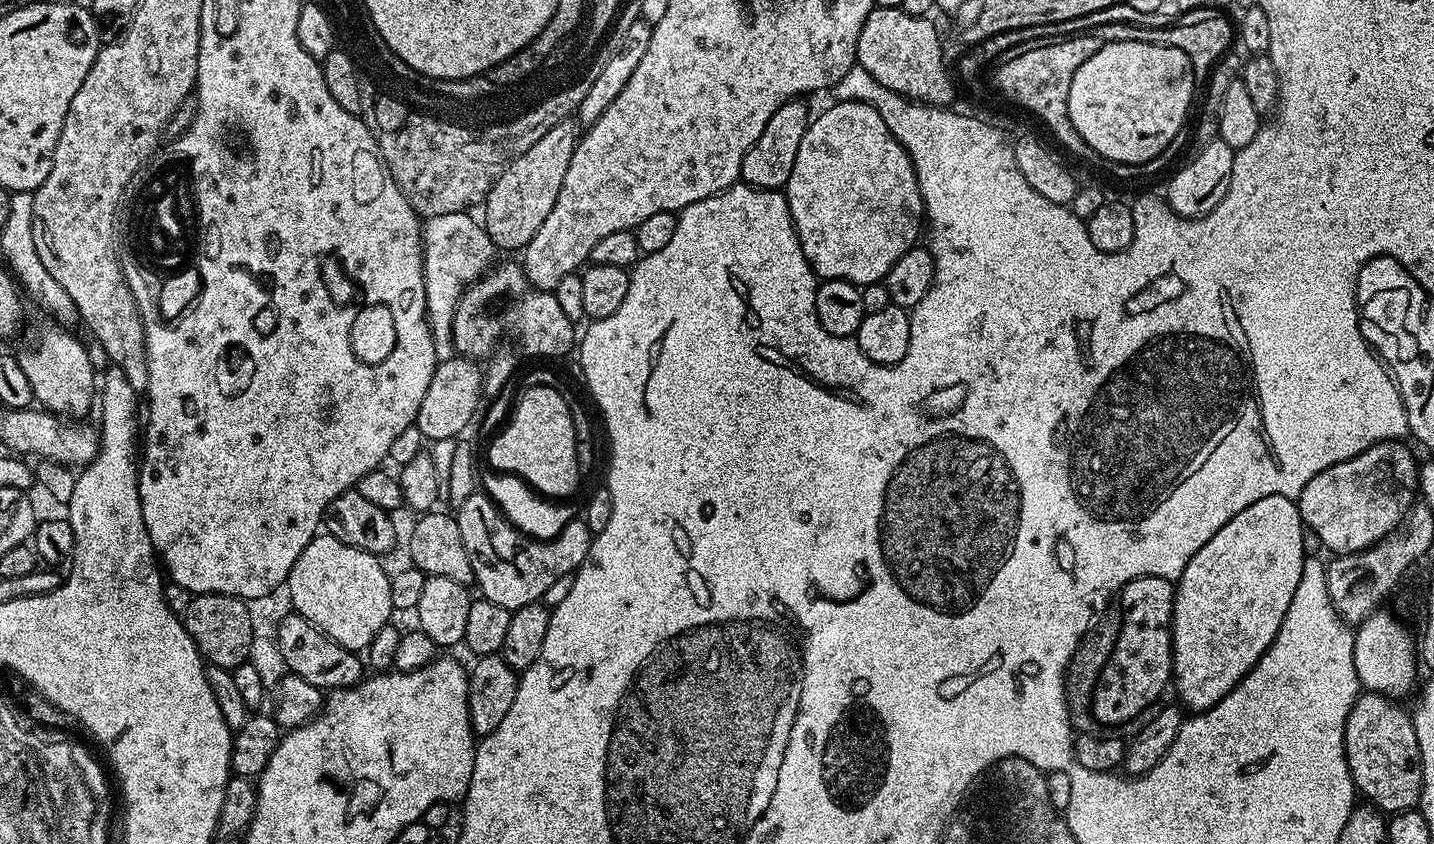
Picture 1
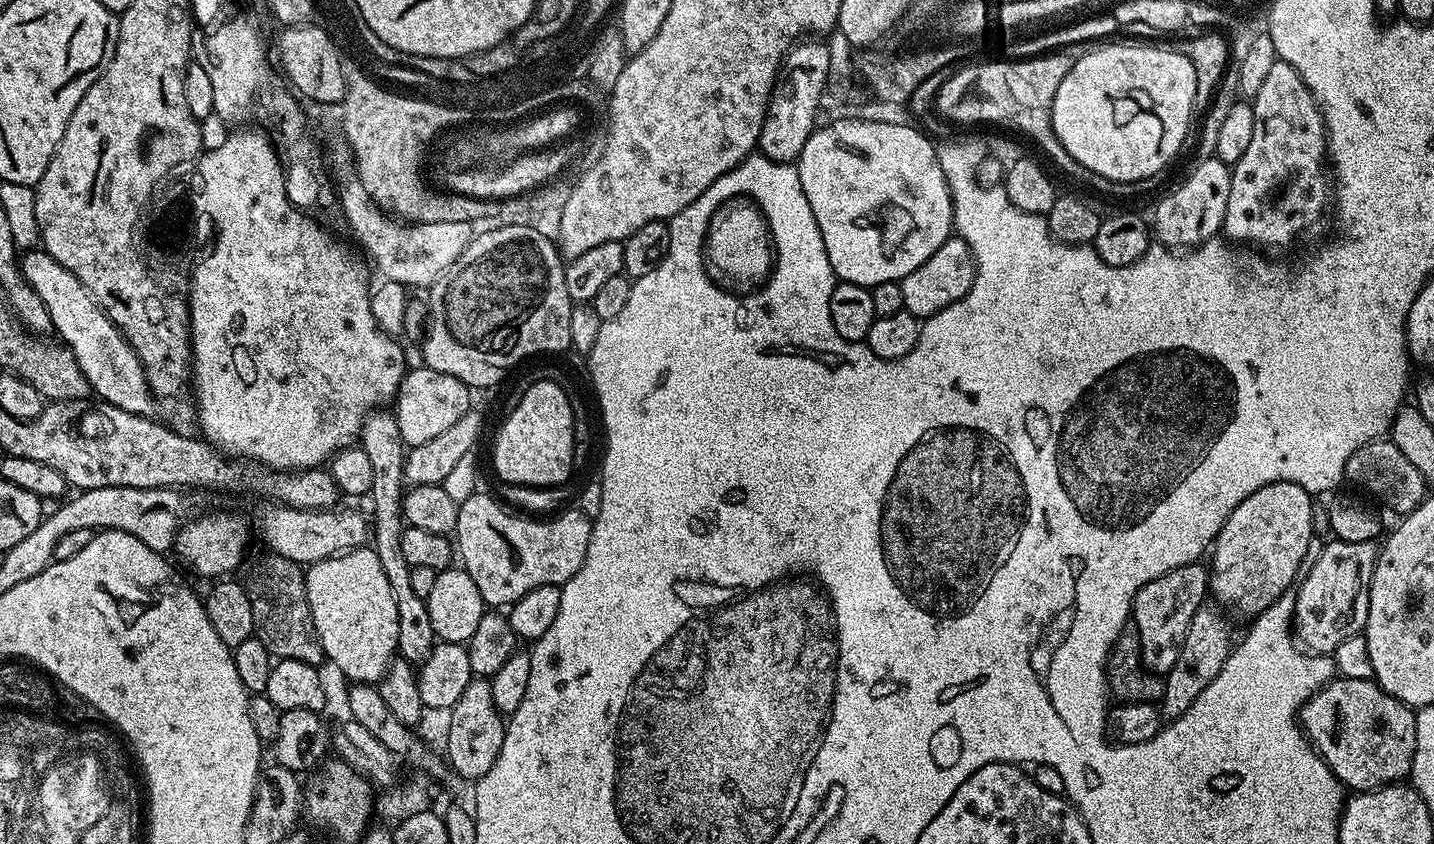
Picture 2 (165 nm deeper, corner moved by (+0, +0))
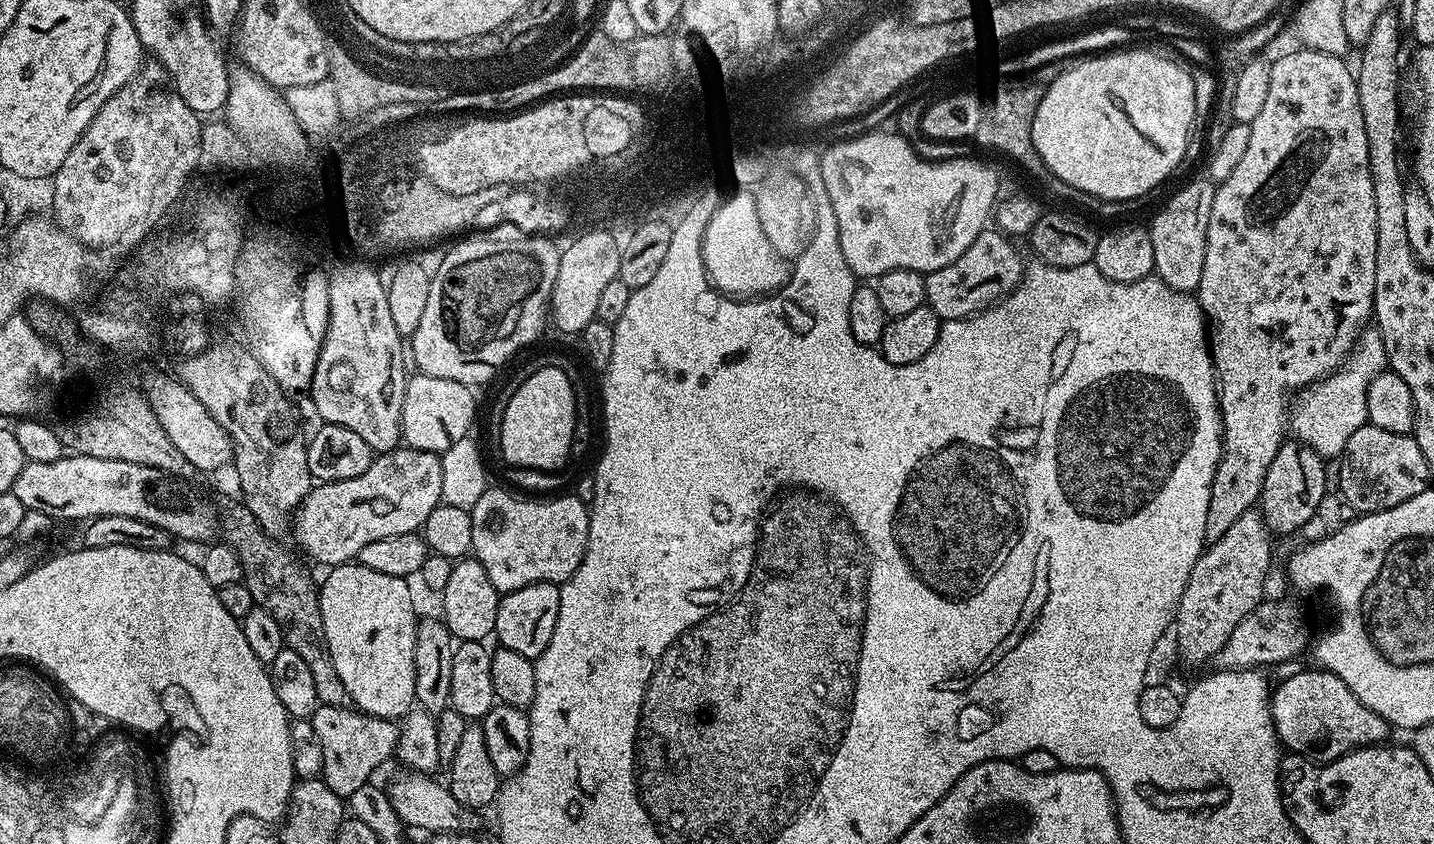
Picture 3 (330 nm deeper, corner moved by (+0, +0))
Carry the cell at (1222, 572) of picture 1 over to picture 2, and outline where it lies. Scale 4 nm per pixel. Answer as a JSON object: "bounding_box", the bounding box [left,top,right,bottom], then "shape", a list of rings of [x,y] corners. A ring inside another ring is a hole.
{"bounding_box":[1208,480,1313,618],"shape":[[[1279,480],[1270,486],[1262,486],[1262,490],[1254,490],[1250,498],[1243,500],[1232,511],[1230,518],[1220,527],[1220,533],[1210,549],[1212,564],[1208,586],[1211,599],[1217,605],[1225,609],[1233,608],[1240,616],[1254,618],[1266,610],[1266,606],[1273,604],[1287,588],[1297,583],[1305,563],[1304,555],[1312,544],[1312,500],[1313,493],[1307,492],[1302,485]]]}

